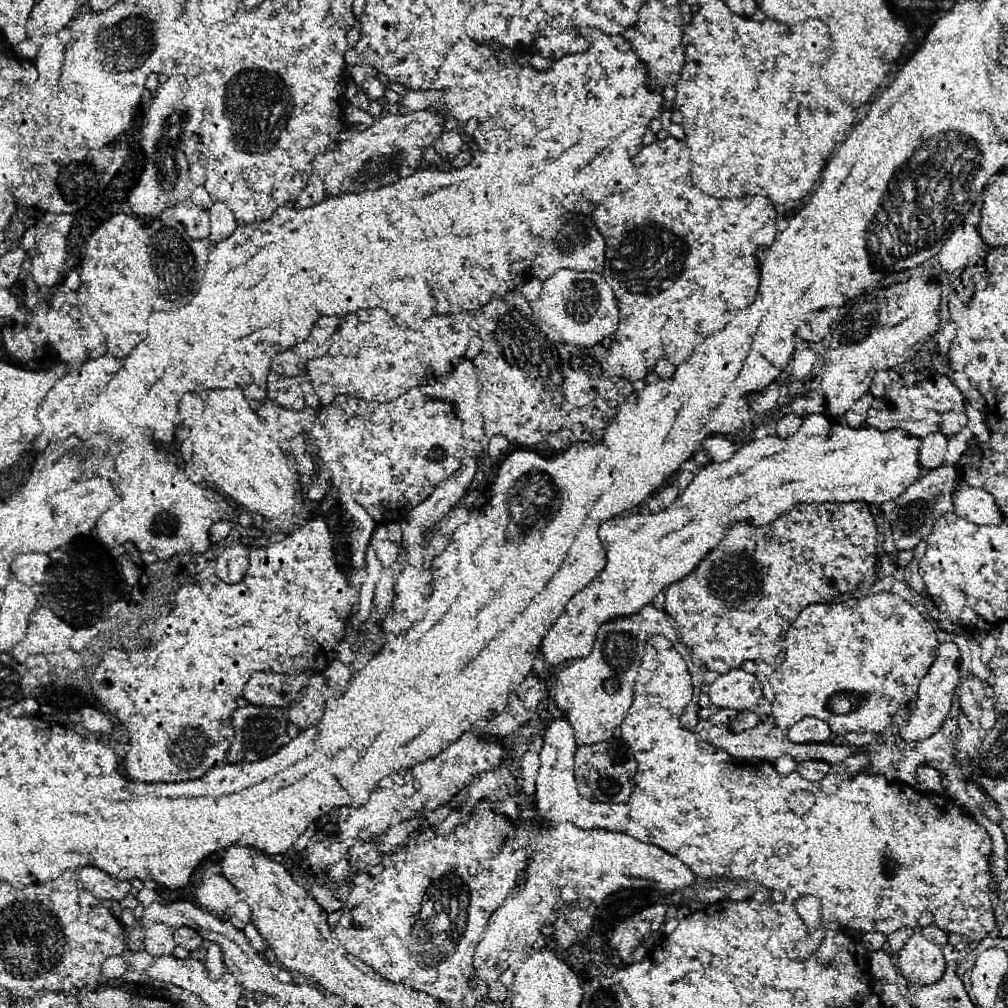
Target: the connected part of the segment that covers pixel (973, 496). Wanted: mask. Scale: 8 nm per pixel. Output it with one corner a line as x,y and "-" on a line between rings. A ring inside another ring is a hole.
961,485
955,489
955,507
953,513
957,517
967,519
973,525
999,525
1001,513
997,509
995,497
985,489
973,489

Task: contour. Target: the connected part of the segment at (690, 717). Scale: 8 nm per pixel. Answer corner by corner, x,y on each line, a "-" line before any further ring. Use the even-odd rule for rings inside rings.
693,697
693,701
685,707
685,711
681,715
681,727
683,729
693,729
697,723
699,723
699,717
697,717
697,701

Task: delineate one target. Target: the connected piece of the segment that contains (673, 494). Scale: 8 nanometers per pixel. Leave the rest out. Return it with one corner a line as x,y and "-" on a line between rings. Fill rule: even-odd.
665,487
661,489
657,495
653,495
653,499
649,501
649,511
651,513
659,513
663,509
667,509
675,499
677,499
677,489
675,487

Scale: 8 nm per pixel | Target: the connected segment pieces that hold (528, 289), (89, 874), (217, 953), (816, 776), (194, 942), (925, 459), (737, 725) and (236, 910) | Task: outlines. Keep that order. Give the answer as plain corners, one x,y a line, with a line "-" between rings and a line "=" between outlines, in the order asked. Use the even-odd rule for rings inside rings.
533,277
531,281
527,281
527,285
523,287
523,297
529,301
535,301
541,293
541,281
537,277
=
83,867
79,871
79,881
85,889
89,889
99,899
121,901
123,897
127,897
127,893
131,889
129,881
119,881
113,875
105,873
97,867
=
209,943
207,947
207,971
211,975
225,975
225,965
223,965
223,955
221,955
221,947
215,943
=
801,761
799,763
799,767
797,767
797,773
803,777
803,779
807,779
807,781
813,781
813,783
819,783
825,775
827,775
827,771
829,771
831,767
829,767
829,763
825,763
825,761
=
179,927
179,929
175,929
175,943
191,953
201,947
201,937
187,927
=
931,433
929,437
921,439
919,445
919,465
921,469
935,469
943,465
947,453
947,439
939,433
=
741,711
741,713
737,713
735,723
731,723
729,727
731,727
733,731
745,731
745,729
753,729
757,723
759,723
759,717
757,717
755,713
751,713
751,711
=
237,901
237,903
229,909
227,915
229,915
229,921
231,921
235,927
243,929
243,927
249,923
249,919
251,919
251,909
249,909
247,903

